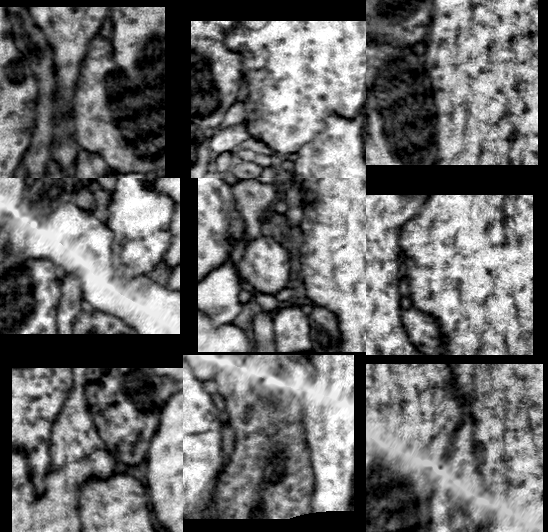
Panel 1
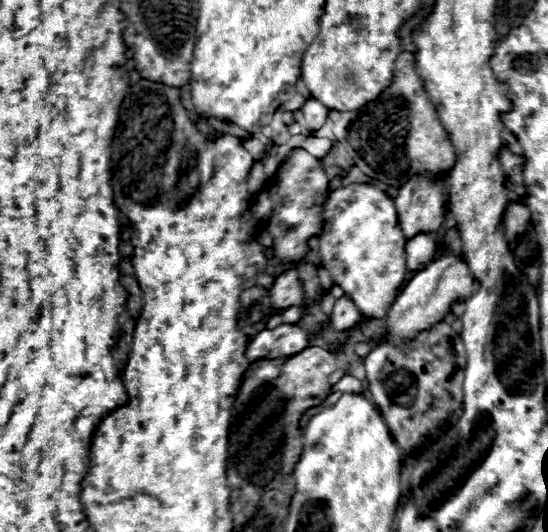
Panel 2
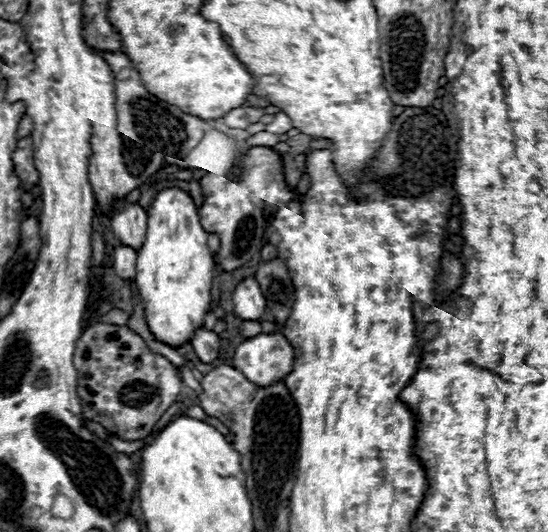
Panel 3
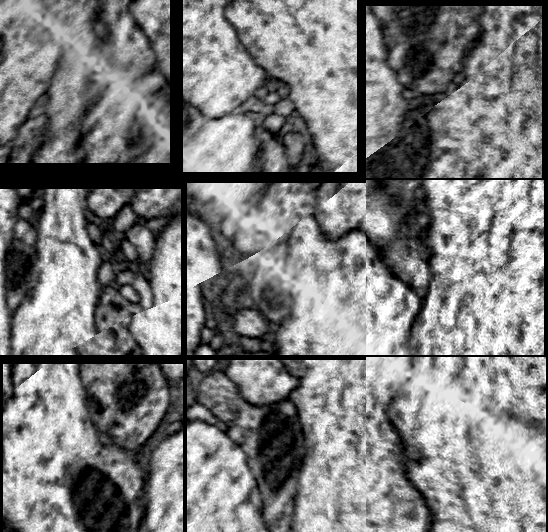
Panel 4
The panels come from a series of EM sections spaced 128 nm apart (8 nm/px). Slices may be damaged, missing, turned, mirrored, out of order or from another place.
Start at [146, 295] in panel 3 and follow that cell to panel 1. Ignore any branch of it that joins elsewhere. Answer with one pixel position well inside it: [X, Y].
[216, 226]

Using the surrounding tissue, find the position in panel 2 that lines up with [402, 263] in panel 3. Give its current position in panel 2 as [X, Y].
[161, 276]

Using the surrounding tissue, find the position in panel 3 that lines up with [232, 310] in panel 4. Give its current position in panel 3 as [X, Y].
[240, 299]

